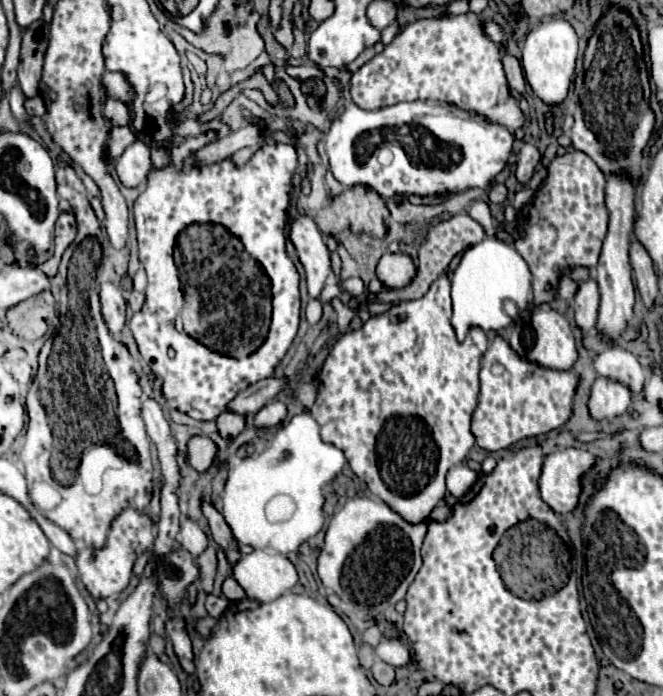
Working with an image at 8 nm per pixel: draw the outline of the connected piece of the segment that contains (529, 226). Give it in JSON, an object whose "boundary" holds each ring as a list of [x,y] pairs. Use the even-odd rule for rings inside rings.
{"boundary":[[[566,152],[556,156],[548,174],[536,190],[534,198],[520,210],[520,234],[514,238],[518,254],[528,262],[532,272],[534,300],[532,306],[548,304],[554,300],[556,272],[564,274],[568,268],[594,268],[602,250],[602,242],[608,230],[608,208],[602,192],[606,186],[604,172],[584,152]]]}

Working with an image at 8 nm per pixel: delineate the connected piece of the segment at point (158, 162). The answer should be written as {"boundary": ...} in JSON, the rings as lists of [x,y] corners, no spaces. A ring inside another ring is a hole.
{"boundary":[[[156,146],[150,150],[150,158],[152,158],[152,168],[164,168],[166,164],[170,164],[170,156],[162,146]]]}

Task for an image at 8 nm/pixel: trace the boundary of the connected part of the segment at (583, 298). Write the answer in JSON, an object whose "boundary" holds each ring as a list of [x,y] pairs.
{"boundary":[[[590,278],[588,282],[580,282],[580,290],[574,298],[574,320],[576,326],[582,332],[590,332],[596,326],[596,316],[598,316],[598,302],[600,302],[600,294],[598,294],[598,284]]]}

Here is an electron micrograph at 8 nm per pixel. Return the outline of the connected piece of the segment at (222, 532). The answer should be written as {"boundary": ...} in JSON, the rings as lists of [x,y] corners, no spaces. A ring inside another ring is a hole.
{"boundary":[[[210,502],[202,504],[202,512],[208,518],[208,524],[210,524],[210,530],[212,530],[212,538],[224,550],[224,554],[228,558],[228,564],[230,566],[236,564],[240,560],[240,548],[238,548],[238,542],[234,540],[234,534],[230,532],[230,526],[226,524],[222,514]]]}

